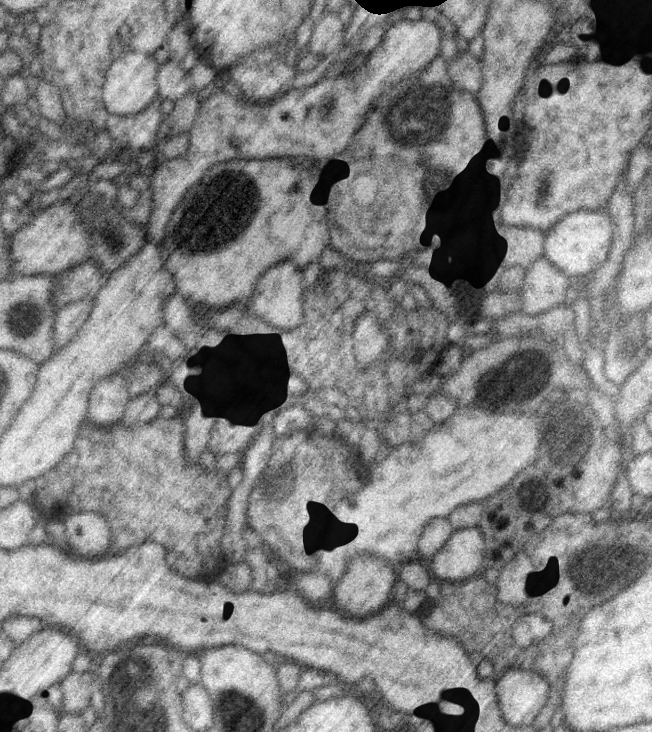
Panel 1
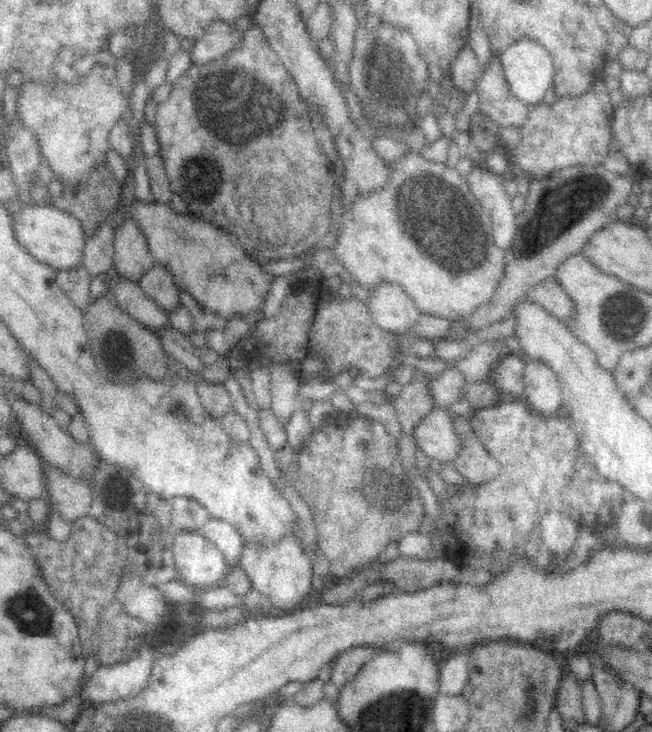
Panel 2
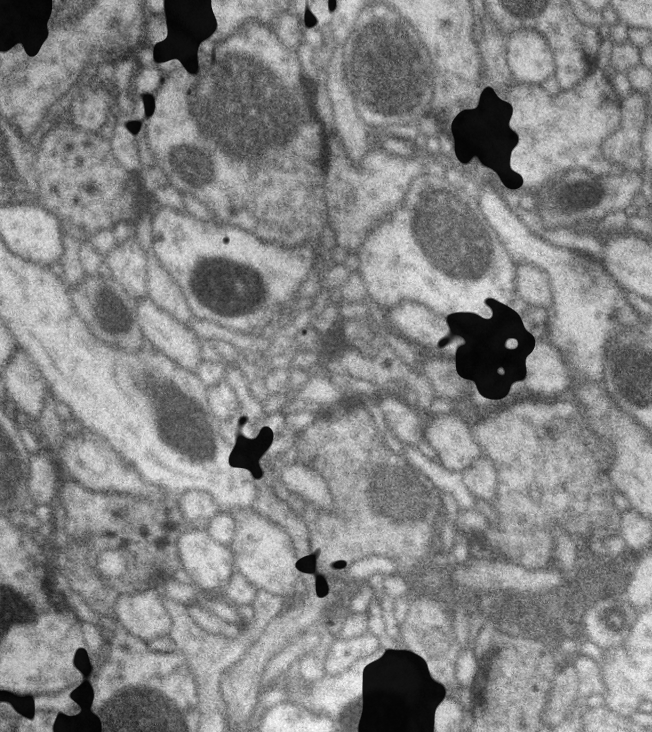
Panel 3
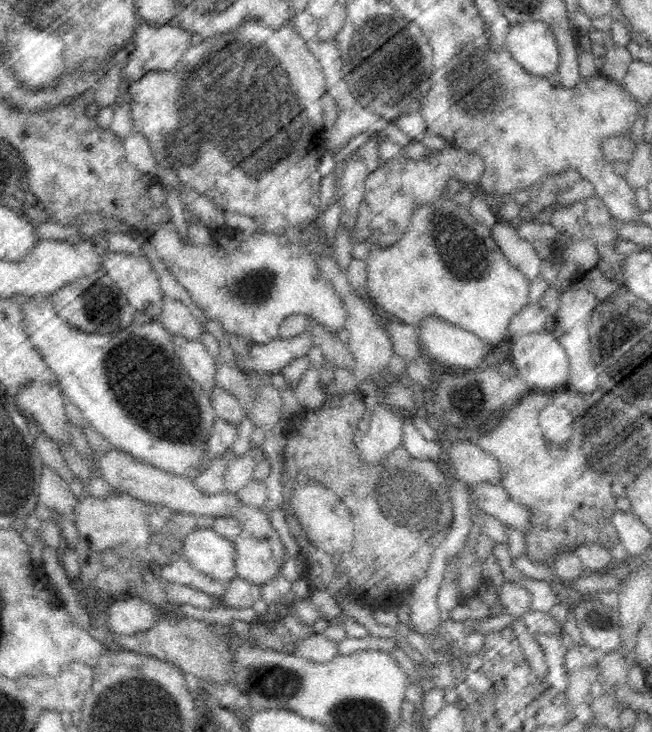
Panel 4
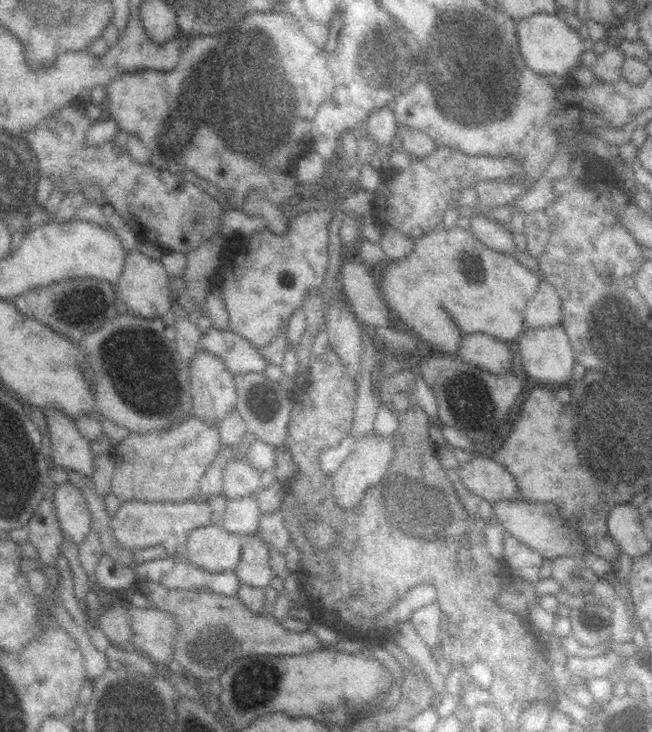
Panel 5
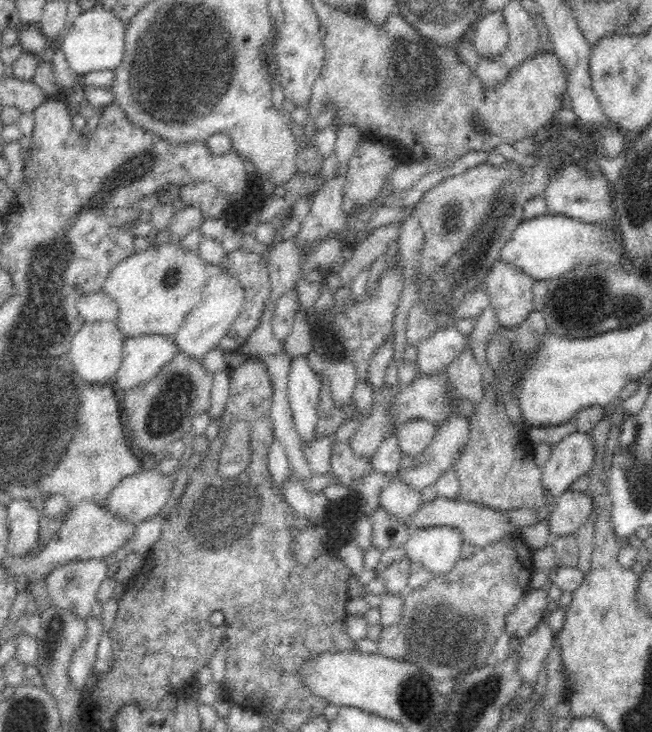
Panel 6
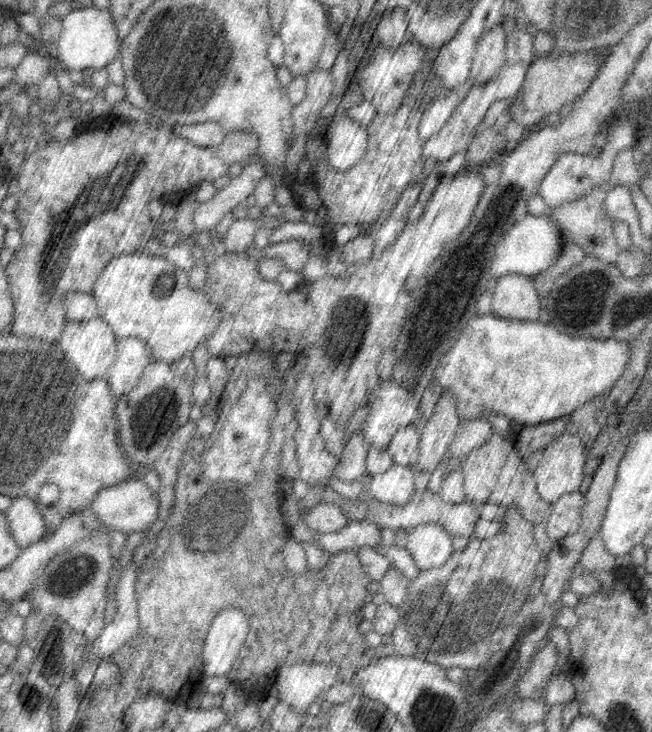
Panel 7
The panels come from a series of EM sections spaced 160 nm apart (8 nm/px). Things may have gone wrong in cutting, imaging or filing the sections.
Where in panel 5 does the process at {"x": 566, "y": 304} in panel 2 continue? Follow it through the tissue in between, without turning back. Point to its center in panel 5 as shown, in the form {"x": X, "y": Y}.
{"x": 495, "y": 237}

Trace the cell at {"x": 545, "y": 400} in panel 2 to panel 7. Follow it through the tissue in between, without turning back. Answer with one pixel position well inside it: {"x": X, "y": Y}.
{"x": 90, "y": 347}

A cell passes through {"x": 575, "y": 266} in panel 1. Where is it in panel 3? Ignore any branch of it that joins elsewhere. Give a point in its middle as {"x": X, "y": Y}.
{"x": 31, "y": 232}

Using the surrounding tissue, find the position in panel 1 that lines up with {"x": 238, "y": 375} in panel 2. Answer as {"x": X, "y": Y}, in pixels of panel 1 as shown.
{"x": 413, "y": 375}

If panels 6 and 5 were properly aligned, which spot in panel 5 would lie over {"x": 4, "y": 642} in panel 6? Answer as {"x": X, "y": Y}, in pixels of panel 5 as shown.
{"x": 647, "y": 642}

